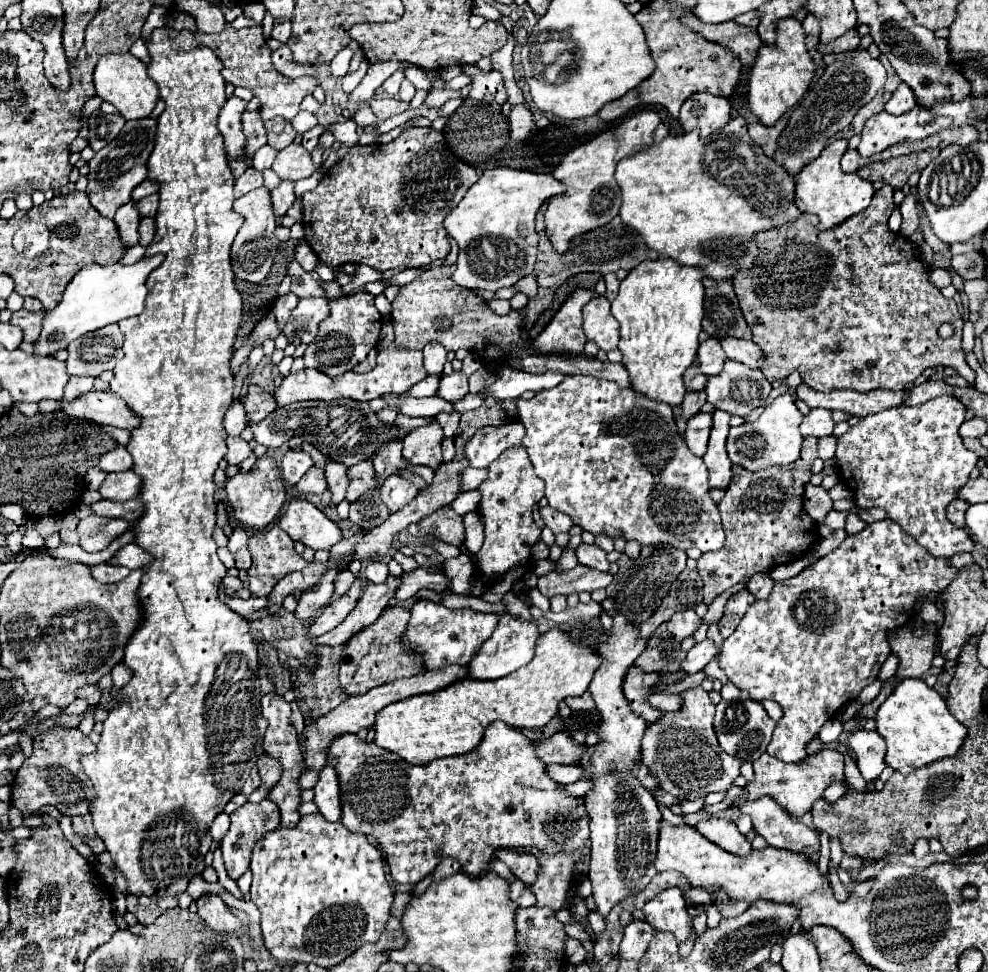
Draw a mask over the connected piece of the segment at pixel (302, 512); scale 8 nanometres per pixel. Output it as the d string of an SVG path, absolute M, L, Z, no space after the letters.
M292 496L288 500L286 512L280 516L278 526L288 532L292 540L298 540L312 550L330 550L342 540L340 528L302 496Z

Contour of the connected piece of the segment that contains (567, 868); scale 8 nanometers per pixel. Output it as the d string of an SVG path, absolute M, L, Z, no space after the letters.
M590 842L584 848L570 854L540 854L540 874L538 880L530 886L530 890L536 894L536 906L548 906L552 910L560 910L566 906L566 894L574 878L572 868L588 848Z

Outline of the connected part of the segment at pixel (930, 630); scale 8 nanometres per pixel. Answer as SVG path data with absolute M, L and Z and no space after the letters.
M926 624L924 630L926 634L922 638L912 636L910 628L898 628L890 634L892 652L900 656L896 684L900 684L904 678L920 678L932 668L938 628L934 624Z

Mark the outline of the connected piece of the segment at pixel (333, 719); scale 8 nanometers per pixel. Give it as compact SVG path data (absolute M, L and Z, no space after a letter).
M446 666L442 670L428 670L424 674L412 676L412 678L402 678L402 680L394 680L386 686L378 686L362 696L350 696L346 698L338 708L330 710L328 714L320 716L318 720L314 720L314 724L306 726L306 752L304 752L304 764L306 768L314 768L314 770L322 770L322 766L326 766L326 750L330 748L330 742L334 742L334 738L338 738L338 734L356 734L362 728L370 728L374 724L374 716L378 710L382 710L384 706L416 696L416 694L424 694L424 692L438 692L462 678L466 678L466 666Z

